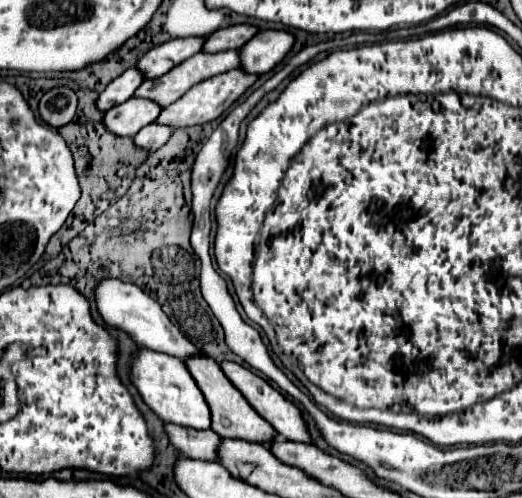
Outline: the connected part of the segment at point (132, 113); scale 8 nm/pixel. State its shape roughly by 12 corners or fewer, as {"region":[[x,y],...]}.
{"region":[[130,98],[104,112],[114,136],[136,136],[152,124],[160,106]]}

